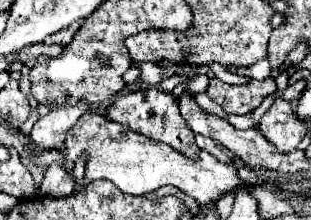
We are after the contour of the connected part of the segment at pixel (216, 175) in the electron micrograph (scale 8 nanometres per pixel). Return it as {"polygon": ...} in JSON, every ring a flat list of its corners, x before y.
{"polygon":[[88,112,66,132,64,148,58,150,38,150,32,154,32,162,36,166,50,166,54,162,62,162,66,172,72,174,74,164,78,158,86,160,86,172,84,172,84,184,78,184,74,180,74,192,82,192,88,182,92,180,110,180,116,184,118,190,124,194,148,194,158,190,160,186,176,186,184,194,192,196,198,204,210,204,218,200,222,194,232,192,240,186,246,186,238,176,236,168,232,164,224,164,202,150,202,156,198,160,190,160,182,156,180,152,174,152,168,144,160,144,156,140,150,140,148,136,142,136,128,126,120,122,110,122,100,114]]}

